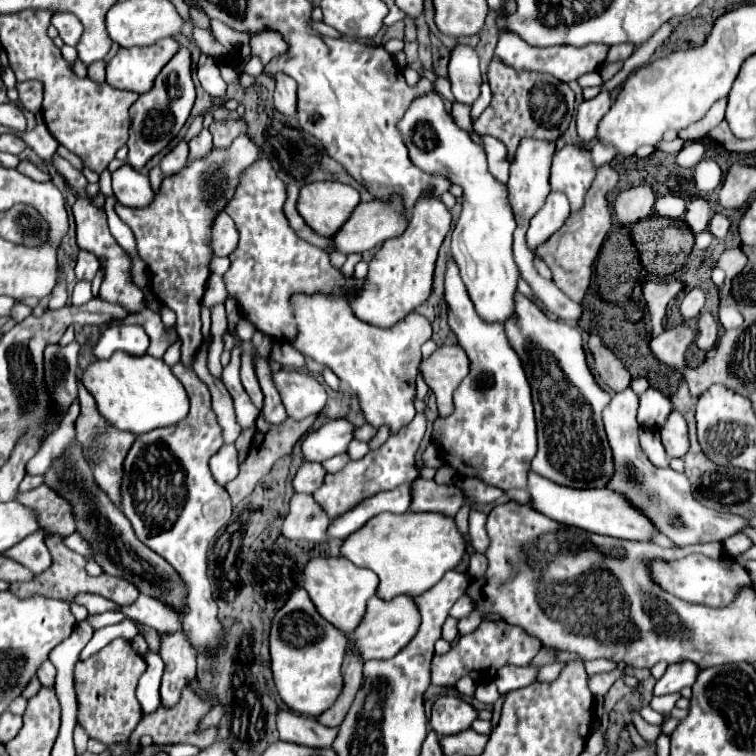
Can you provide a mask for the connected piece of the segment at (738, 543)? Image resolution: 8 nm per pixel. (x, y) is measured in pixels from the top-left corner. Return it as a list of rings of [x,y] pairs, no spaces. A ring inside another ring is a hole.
[[[736,533],[734,537],[730,537],[730,539],[726,539],[726,541],[724,541],[724,547],[728,549],[728,553],[730,553],[732,557],[736,557],[736,555],[744,553],[750,545],[752,545],[752,541],[750,541],[744,533]]]

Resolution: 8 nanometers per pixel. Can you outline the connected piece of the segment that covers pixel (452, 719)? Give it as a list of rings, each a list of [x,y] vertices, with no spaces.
[[[446,695],[434,703],[430,725],[442,737],[468,729],[474,719],[478,719],[478,711],[470,703],[456,695]]]

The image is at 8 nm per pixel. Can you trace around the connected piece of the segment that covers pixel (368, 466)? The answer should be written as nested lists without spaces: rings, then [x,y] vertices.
[[[418,413],[410,421],[410,425],[400,429],[400,433],[390,435],[390,439],[382,447],[370,451],[366,457],[362,457],[358,461],[350,461],[338,473],[328,473],[324,479],[324,485],[314,493],[314,499],[322,505],[322,509],[328,513],[330,519],[336,519],[336,517],[340,517],[340,513],[346,513],[348,509],[352,509],[352,505],[356,505],[380,491],[388,491],[388,489],[394,489],[396,485],[414,481],[418,477],[414,455],[424,437],[424,431],[426,431],[426,419],[422,413]]]

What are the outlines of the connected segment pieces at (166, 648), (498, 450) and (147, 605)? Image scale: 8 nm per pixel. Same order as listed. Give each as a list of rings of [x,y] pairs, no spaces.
[[[184,627],[176,633],[158,633],[160,635],[160,657],[166,663],[160,699],[166,707],[172,707],[182,687],[196,677],[196,649],[190,643]]]
[[[452,259],[446,269],[446,301],[448,325],[470,357],[470,375],[454,393],[454,413],[434,421],[432,437],[440,441],[448,465],[462,477],[476,477],[500,489],[528,489],[526,483],[532,457],[536,457],[538,437],[532,389],[520,357],[508,345],[502,323],[488,325],[478,317]]]
[[[140,593],[132,605],[120,607],[118,613],[156,631],[176,631],[180,627],[180,615],[172,605],[164,605],[164,601],[156,601],[156,597],[146,597],[144,593]]]

